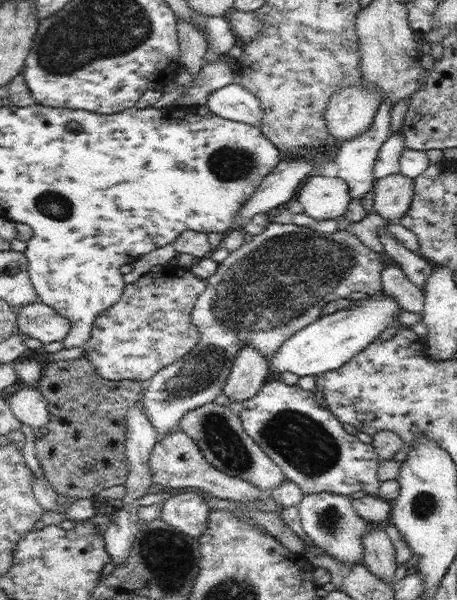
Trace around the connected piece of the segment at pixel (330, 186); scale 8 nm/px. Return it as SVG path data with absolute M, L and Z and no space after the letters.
M322 174L309 175L294 198L294 205L310 217L337 219L348 209L349 185L343 179Z

